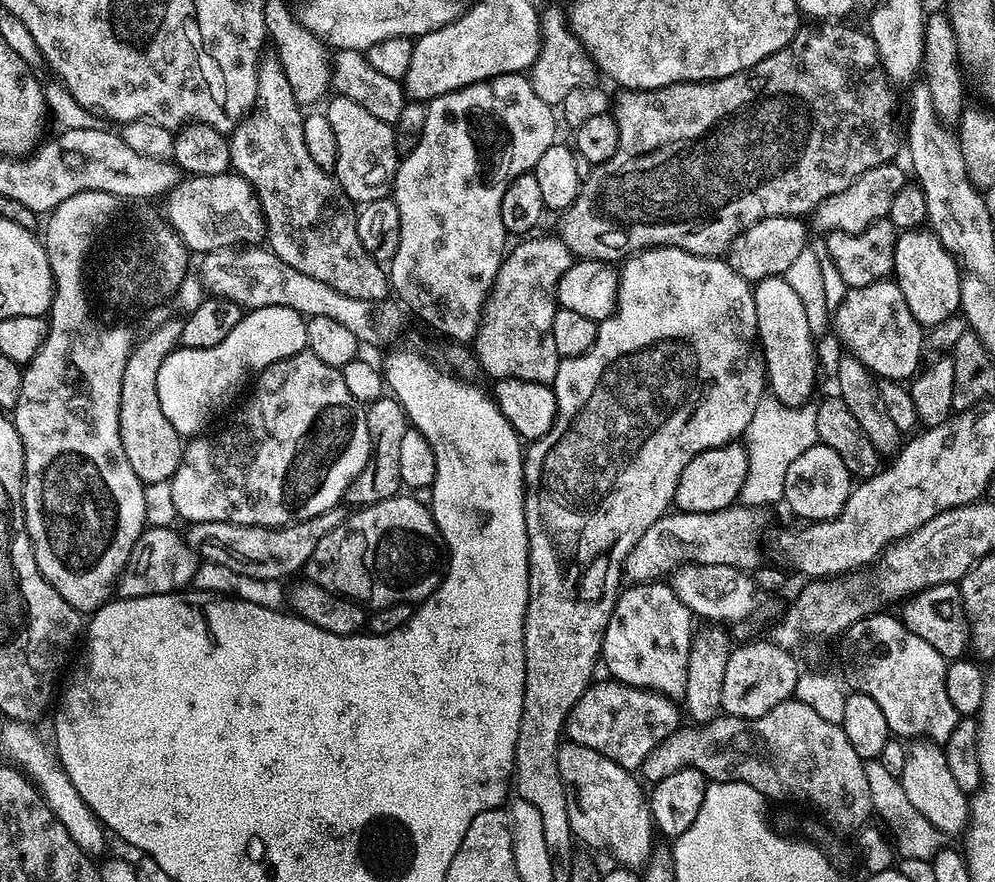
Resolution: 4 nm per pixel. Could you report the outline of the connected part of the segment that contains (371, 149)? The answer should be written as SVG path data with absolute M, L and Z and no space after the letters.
M333 95L331 99L326 105L326 111L330 118L330 127L334 130L334 143L338 146L334 169L336 181L352 199L353 205L389 199L394 192L398 163L395 127L382 122L382 118L374 118L374 114L369 114L350 98Z

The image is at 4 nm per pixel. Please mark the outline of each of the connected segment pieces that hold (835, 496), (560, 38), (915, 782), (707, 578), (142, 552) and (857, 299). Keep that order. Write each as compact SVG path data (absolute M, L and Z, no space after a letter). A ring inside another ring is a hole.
M817 442L790 462L790 470L786 470L783 503L788 504L794 515L801 516L801 521L832 520L846 506L853 487L854 477L839 454L830 446Z
M543 8L540 14L540 53L530 69L530 79L534 86L534 94L542 98L542 102L558 106L570 94L570 90L578 90L582 86L593 83L598 76L596 63L589 56L582 42L572 33L568 25L565 9Z
M925 738L917 739L907 749L899 780L909 798L912 811L935 826L945 837L959 837L967 829L970 819L970 796L962 790L962 786L958 786L954 774L950 774L947 751L939 743Z
M681 564L671 573L670 583L674 594L692 611L693 617L704 619L704 622L715 622L720 626L736 624L739 620L748 620L756 612L762 593L756 587L755 579L747 571L734 566L714 566L713 564Z
M145 527L143 534L134 542L134 548L130 550L130 556L126 558L126 566L121 570L120 577L116 579L115 595L121 600L130 598L146 598L154 594L166 594L187 589L192 583L196 573L198 557L192 551L191 546L184 541L183 535L178 531L172 532L171 527L153 528Z
M895 279L879 280L870 286L847 289L841 304L834 311L834 328L835 324L841 342L848 347L845 349L859 358L877 377L908 382L919 373L922 367L920 355L926 352L926 332L914 314L910 314L910 306L906 306L906 298L902 298L902 290Z

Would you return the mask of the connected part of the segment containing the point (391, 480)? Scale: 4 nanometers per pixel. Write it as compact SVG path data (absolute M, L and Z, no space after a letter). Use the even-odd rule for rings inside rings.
M388 394L382 395L380 399L367 405L366 411L368 414L366 426L370 430L372 453L366 462L366 466L362 466L358 478L354 478L354 482L350 482L350 486L344 495L344 500L347 503L352 503L352 506L377 504L386 498L397 495L402 488L398 474L399 453L402 438L410 426L408 415L404 413L398 401L393 400Z

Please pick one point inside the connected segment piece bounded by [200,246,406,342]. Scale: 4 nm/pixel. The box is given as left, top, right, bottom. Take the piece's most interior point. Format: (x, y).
(252, 277)

